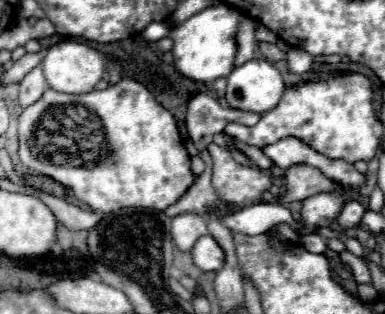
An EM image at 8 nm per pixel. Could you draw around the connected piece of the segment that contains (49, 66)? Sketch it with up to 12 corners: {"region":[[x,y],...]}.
{"region":[[64,40],[42,70],[56,92],[86,94],[104,76],[104,58]]}

